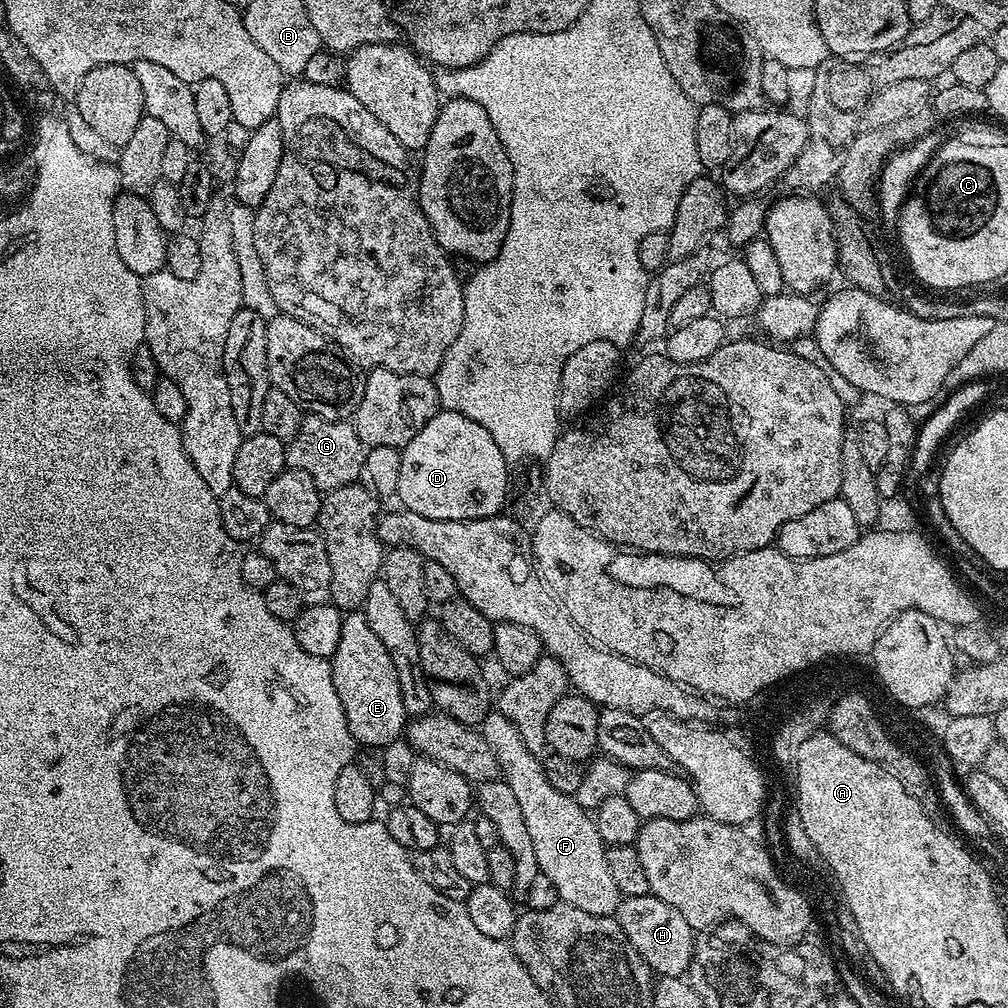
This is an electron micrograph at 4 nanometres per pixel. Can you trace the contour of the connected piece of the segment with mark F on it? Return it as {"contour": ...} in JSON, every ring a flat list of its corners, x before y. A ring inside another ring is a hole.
{"contour":[[498,710,489,711,478,725,478,731,486,742,490,742,490,750,494,750,494,758,498,758,500,763,502,779,518,797,522,818,526,820,526,831,530,834,530,842,534,842,534,858,538,858,540,875,554,882,556,895,563,903,578,906,578,910,586,910,586,914,612,916,622,897,618,886,614,886,614,877,610,875,606,845,598,834,595,819,575,796,562,794,562,790,554,790,554,786,546,782,541,757,522,742,522,736,514,730,514,722,510,722,510,718]]}

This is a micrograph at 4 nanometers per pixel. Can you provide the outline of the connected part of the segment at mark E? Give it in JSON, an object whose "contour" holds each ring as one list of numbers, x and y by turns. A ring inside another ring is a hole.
{"contour":[[352,610,344,616,338,650,330,657,334,690,342,702,348,729,357,745,382,750,390,742,401,739,406,728,400,683,394,662,386,654,386,646,370,630,363,611]]}

